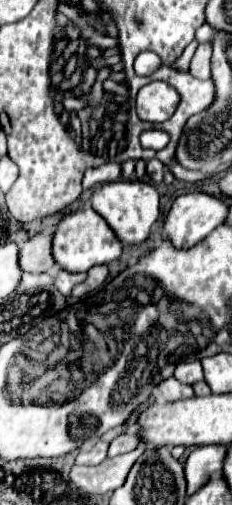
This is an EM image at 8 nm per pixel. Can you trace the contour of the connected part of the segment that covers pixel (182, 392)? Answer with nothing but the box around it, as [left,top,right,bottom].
[158,377,194,401]

